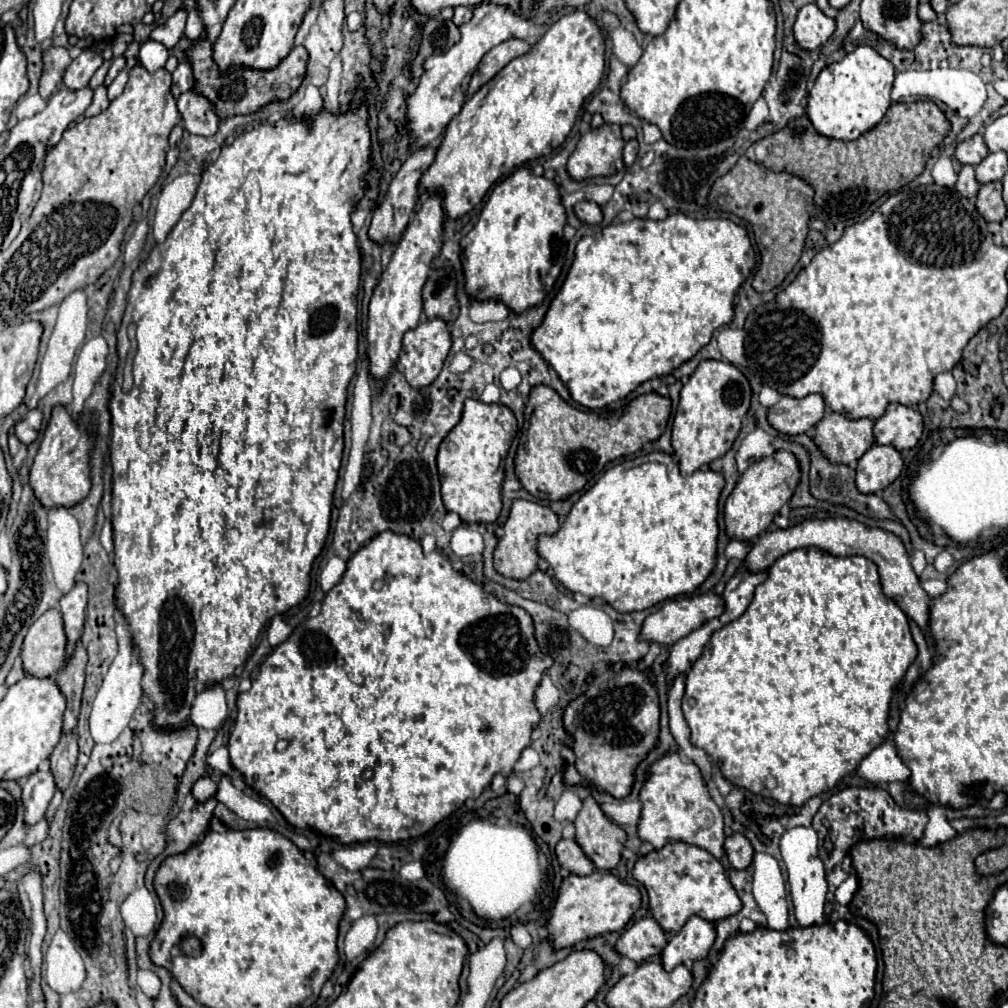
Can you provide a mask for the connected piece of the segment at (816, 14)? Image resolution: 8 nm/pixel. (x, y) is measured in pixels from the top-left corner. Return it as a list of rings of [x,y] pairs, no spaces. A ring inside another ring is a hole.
[[[806,4],[800,8],[794,22],[794,38],[804,50],[816,50],[834,32],[834,20],[824,16],[816,4]]]

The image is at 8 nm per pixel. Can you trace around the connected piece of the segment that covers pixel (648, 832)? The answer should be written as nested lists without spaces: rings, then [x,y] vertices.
[[[672,754],[658,760],[650,768],[650,778],[640,790],[640,802],[642,818],[638,826],[638,836],[642,842],[650,842],[656,850],[660,850],[668,842],[684,840],[708,850],[714,858],[722,858],[726,854],[722,810],[712,800],[700,768],[692,760],[686,760],[682,754]]]

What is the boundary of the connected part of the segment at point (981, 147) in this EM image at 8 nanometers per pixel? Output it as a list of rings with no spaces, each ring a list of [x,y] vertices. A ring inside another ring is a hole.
[[[976,134],[964,142],[960,142],[956,146],[956,154],[954,158],[960,162],[960,164],[980,164],[980,160],[984,160],[984,156],[988,156],[988,148],[984,144],[984,138],[982,134]]]

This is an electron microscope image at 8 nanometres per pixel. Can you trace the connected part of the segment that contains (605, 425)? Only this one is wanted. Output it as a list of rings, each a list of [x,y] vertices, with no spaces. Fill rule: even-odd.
[[[536,386],[530,392],[530,404],[534,404],[534,412],[516,452],[516,474],[522,486],[540,500],[564,500],[574,492],[580,492],[608,462],[634,454],[658,440],[664,434],[672,412],[670,398],[644,394],[606,418],[570,406],[550,386]]]

